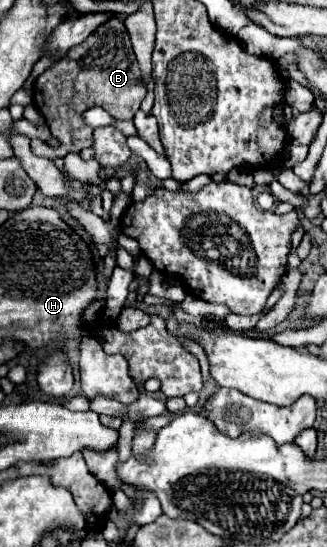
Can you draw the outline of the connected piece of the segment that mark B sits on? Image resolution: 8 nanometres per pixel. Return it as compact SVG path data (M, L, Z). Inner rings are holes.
M112 18L102 24L94 34L90 34L82 44L66 52L66 56L36 78L34 86L34 106L44 116L52 136L60 146L52 148L39 139L31 140L31 148L37 156L51 160L64 158L68 152L80 152L92 146L94 128L88 126L82 114L92 106L102 106L116 120L132 120L140 110L140 102L146 96L146 86L142 84L140 66L134 56L130 38L126 34L124 22Z

